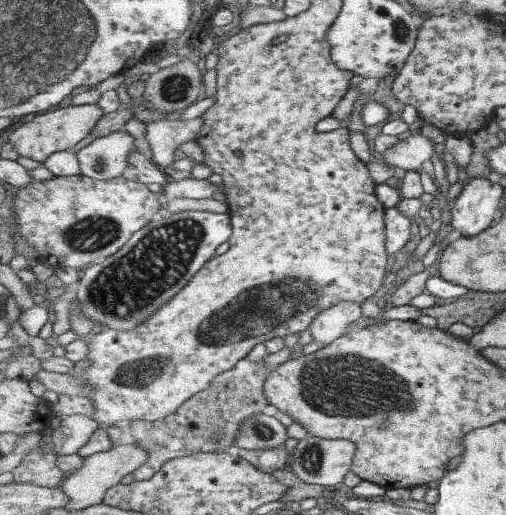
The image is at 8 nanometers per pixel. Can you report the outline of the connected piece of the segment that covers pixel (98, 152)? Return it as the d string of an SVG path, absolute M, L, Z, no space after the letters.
M124 130L109 133L104 137L95 138L89 146L77 152L82 174L97 180L111 180L123 176L124 170L130 165L130 156L136 150L135 137Z

